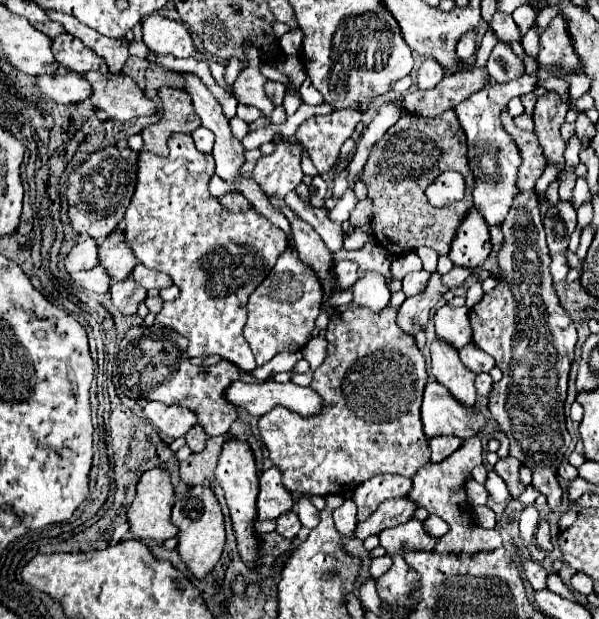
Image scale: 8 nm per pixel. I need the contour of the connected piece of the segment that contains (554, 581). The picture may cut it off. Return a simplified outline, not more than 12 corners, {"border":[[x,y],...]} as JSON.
{"border":[[554,573],[548,574],[547,588],[576,603],[575,594]]}

